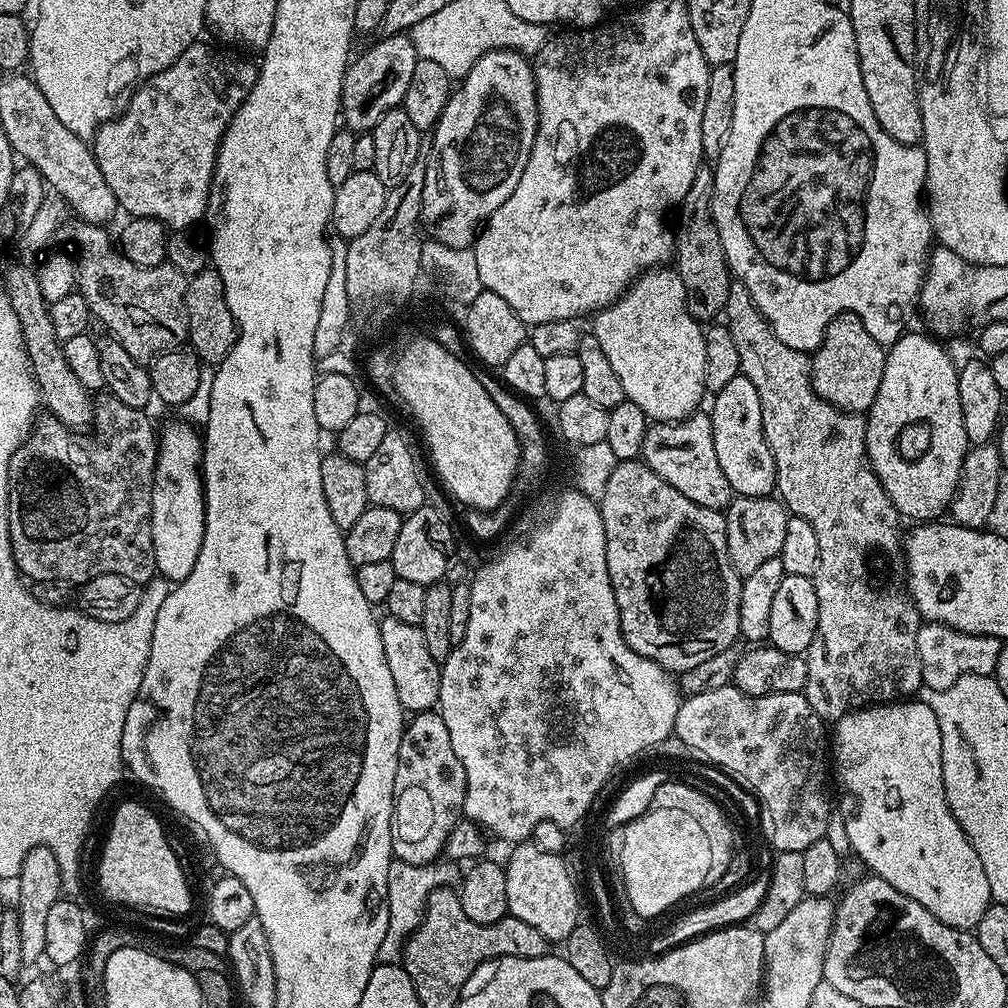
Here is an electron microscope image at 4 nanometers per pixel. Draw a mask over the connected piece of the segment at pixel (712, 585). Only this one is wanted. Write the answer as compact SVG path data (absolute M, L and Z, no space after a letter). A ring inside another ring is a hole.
M643 459L622 460L616 463L610 478L606 482L606 494L598 501L600 513L604 519L606 530L606 570L610 574L610 586L614 590L614 602L618 602L618 618L622 626L624 641L630 646L630 650L637 652L642 658L650 658L658 666L673 674L681 674L706 658L712 658L726 650L731 644L741 639L738 626L738 609L742 603L742 577L736 573L730 562L730 554L726 546L726 522L725 513L700 506L679 493L674 486L670 486L645 464Z

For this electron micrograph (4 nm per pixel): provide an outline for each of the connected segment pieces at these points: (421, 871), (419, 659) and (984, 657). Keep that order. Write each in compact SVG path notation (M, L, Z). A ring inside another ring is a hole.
M393 859L387 875L388 924L386 937L378 948L379 964L397 964L403 959L404 943L424 917L428 896L437 887L455 885L462 876L462 868L455 861L444 860L431 864L414 864Z
M385 615L379 621L380 637L382 638L382 652L386 654L386 666L390 666L390 674L394 677L394 690L398 690L398 702L404 707L405 713L433 711L438 705L440 693L441 661L430 658L430 650L426 647L426 638L422 634L419 624L398 622L398 618Z
M921 623L918 630L918 658L922 662L923 687L941 692L963 676L992 676L1001 641L995 636L979 636L954 630L945 624Z

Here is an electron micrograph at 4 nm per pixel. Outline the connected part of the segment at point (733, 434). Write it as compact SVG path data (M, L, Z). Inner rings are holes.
M743 374L734 377L727 386L722 386L720 392L715 393L716 400L710 408L713 424L714 449L718 454L719 465L722 473L730 482L733 493L737 496L771 496L776 486L776 467L774 458L770 454L770 446L762 430L762 402L758 402L758 390L754 390L750 378Z

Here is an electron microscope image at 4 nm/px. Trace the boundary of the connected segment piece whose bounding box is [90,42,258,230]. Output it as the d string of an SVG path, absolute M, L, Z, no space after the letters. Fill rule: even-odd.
M197 42L189 46L186 50L182 50L182 54L170 66L166 66L166 70L162 70L158 74L149 76L133 91L130 102L124 108L120 115L112 120L107 120L105 124L101 124L97 130L94 139L91 141L90 147L92 153L96 156L98 166L102 170L102 178L106 178L106 186L110 186L110 190L114 190L114 198L117 205L121 209L124 208L129 213L129 217L149 216L155 220L160 220L172 230L188 230L205 219L208 211L208 195L210 194L210 186L214 178L214 166L216 165L216 155L220 149L220 143L224 137L224 131L227 130L229 122L234 118L234 114L242 106L242 102L250 94L250 90L256 84L256 73L258 71L255 63L251 64L248 60L243 60L240 56L231 56L228 52L219 52L216 48L211 48L205 42Z

